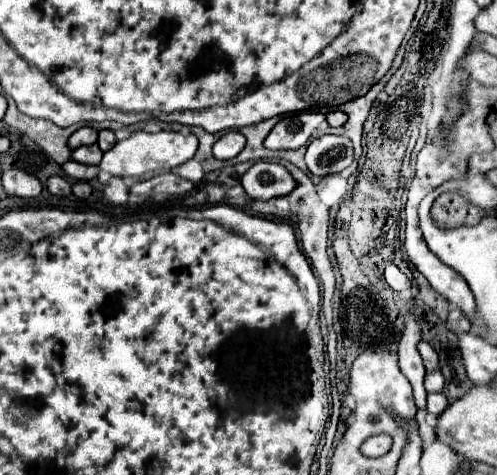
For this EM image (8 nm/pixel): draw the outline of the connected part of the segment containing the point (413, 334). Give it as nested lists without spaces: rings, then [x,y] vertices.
[[[407,315],[405,319],[405,329],[399,341],[399,367],[403,375],[409,379],[415,395],[415,405],[417,409],[425,407],[425,387],[423,387],[423,375],[425,367],[421,361],[421,355],[417,351],[417,343],[421,341],[421,325],[415,315]]]

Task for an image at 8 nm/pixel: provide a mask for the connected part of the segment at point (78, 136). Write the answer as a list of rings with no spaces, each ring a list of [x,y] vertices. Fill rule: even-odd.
[[[81,127],[69,137],[69,147],[81,147],[81,145],[93,145],[97,143],[97,131],[93,127]]]

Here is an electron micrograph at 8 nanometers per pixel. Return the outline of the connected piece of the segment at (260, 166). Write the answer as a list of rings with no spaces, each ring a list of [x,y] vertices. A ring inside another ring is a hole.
[[[257,161],[243,177],[241,183],[251,199],[273,199],[281,195],[289,195],[295,189],[295,179],[291,179],[289,171],[279,163]]]

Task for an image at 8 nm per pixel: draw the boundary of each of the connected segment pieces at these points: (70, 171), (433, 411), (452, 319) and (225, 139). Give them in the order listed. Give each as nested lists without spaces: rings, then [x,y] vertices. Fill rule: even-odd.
[[[67,161],[63,163],[63,171],[71,177],[71,179],[77,179],[77,181],[91,181],[99,175],[99,167],[91,167],[91,165],[83,165],[83,163],[77,163],[77,161]]]
[[[428,393],[427,395],[427,412],[429,421],[434,421],[435,424],[432,426],[435,429],[437,425],[437,415],[443,413],[443,407],[447,407],[447,399],[443,393]]]
[[[453,305],[451,311],[449,311],[449,317],[447,317],[447,329],[461,335],[461,333],[469,333],[471,331],[471,321]]]
[[[229,131],[213,145],[213,155],[217,159],[233,159],[243,151],[243,147],[245,147],[245,137],[239,131]]]

